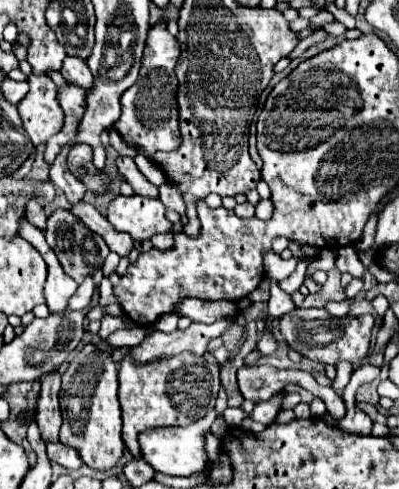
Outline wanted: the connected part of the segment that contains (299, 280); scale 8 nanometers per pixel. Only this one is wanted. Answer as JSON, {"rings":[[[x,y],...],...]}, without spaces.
{"rings":[[[319,251],[315,253],[315,255],[310,259],[310,261],[306,259],[300,259],[297,264],[297,269],[287,277],[287,279],[283,279],[283,281],[279,281],[279,287],[285,291],[285,293],[295,293],[295,291],[299,291],[299,287],[303,285],[303,279],[305,279],[305,274],[307,271],[307,267],[310,263],[314,262],[319,256]]]}

